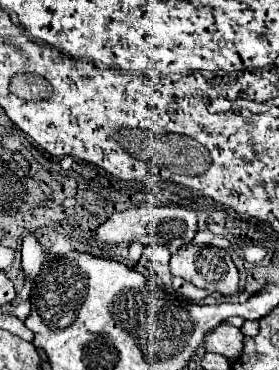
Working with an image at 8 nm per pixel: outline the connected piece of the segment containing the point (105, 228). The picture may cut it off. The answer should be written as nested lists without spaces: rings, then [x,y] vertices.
[[[169,204],[169,206],[151,206],[151,208],[139,206],[139,208],[129,208],[125,212],[117,212],[105,224],[99,226],[99,230],[95,232],[95,238],[101,242],[115,242],[115,244],[121,244],[121,242],[125,244],[141,242],[143,246],[163,244],[171,252],[175,252],[183,244],[191,242],[195,232],[197,232],[197,214],[193,210]]]

